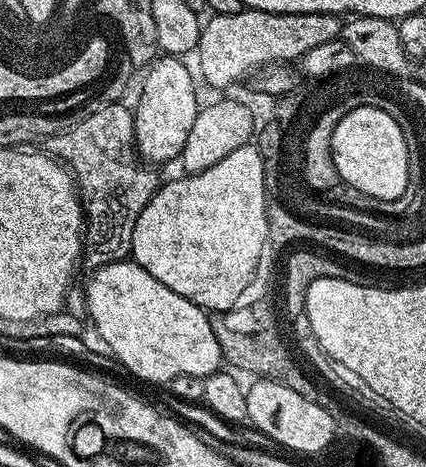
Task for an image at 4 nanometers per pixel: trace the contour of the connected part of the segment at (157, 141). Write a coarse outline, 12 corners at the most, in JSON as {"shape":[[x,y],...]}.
{"shape":[[176,55],[145,72],[134,149],[175,162],[198,112],[191,71]]}

